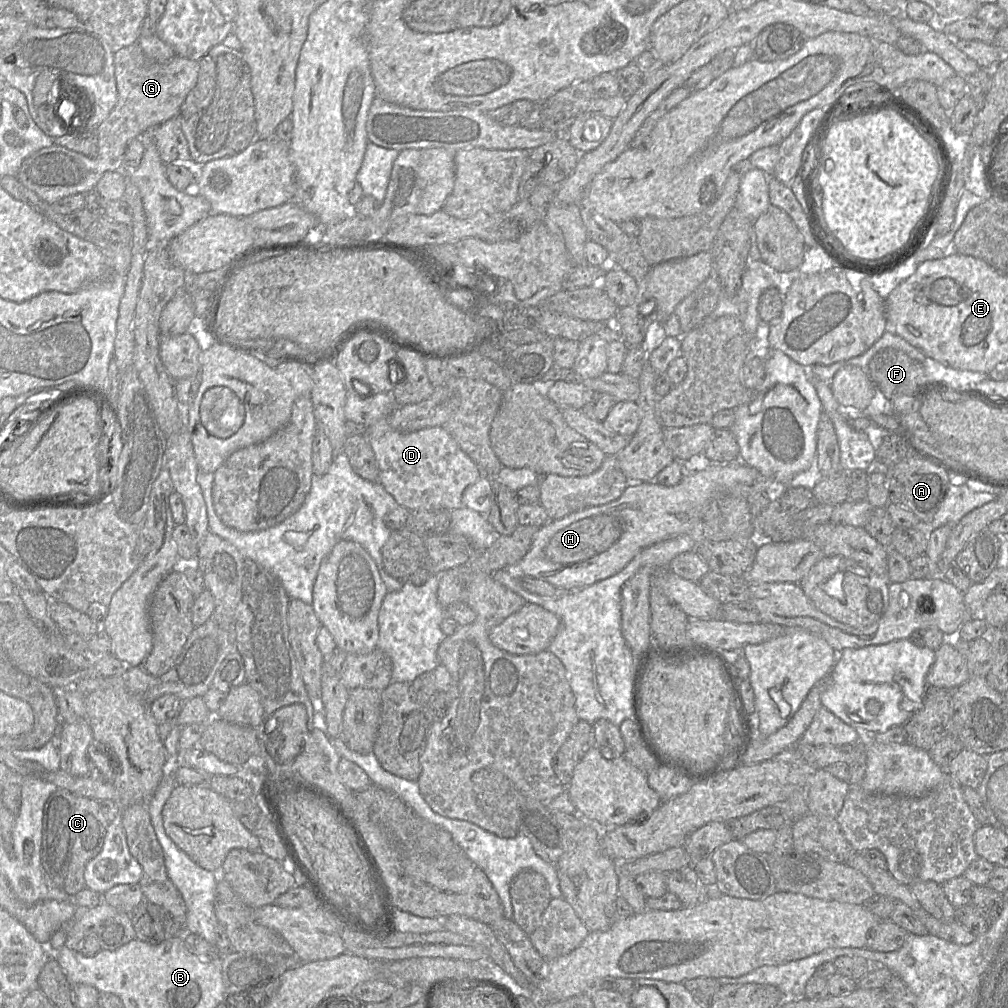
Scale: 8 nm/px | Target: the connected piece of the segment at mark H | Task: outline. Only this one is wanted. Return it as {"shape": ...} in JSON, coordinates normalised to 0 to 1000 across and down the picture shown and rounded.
{"shape":[[[729,457],[721,460],[691,461],[691,465],[681,468],[669,482],[658,482],[652,478],[624,479],[618,490],[610,497],[597,502],[584,503],[554,516],[545,516],[535,524],[522,551],[511,561],[513,568],[538,574],[561,585],[567,586],[583,582],[615,567],[634,548],[655,537],[676,530],[683,530],[697,514],[703,497],[716,489],[741,493],[750,487],[771,487],[781,481],[772,481],[756,472],[749,464]]]}

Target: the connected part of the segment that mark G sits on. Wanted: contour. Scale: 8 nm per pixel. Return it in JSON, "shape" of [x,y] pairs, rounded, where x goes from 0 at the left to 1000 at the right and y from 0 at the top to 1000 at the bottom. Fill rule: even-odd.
{"shape":[[[136,43],[114,49],[113,66],[117,96],[108,114],[96,126],[96,154],[89,156],[53,143],[22,161],[16,178],[43,199],[52,202],[68,193],[85,191],[94,187],[105,171],[122,169],[127,142],[148,126],[174,118],[187,92],[194,84],[197,72],[194,60],[173,56],[159,63],[145,56]]]}

